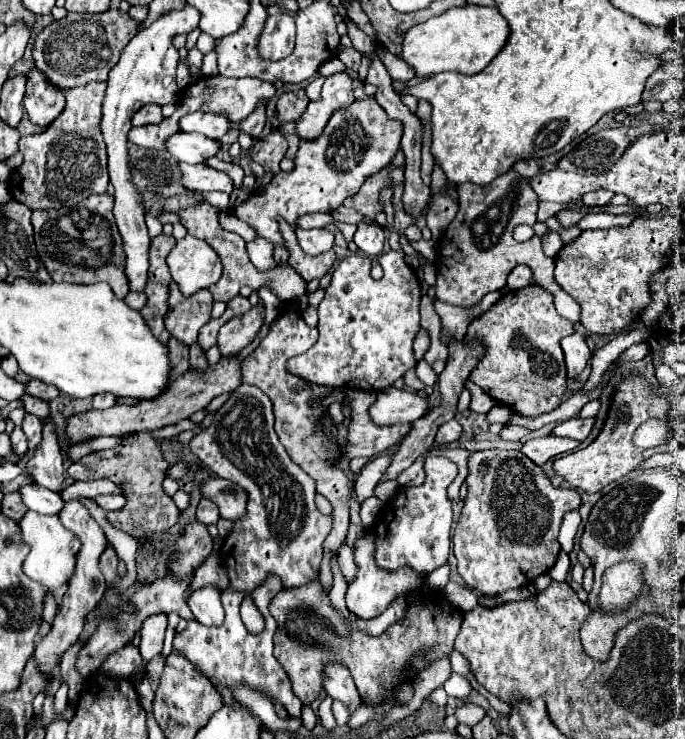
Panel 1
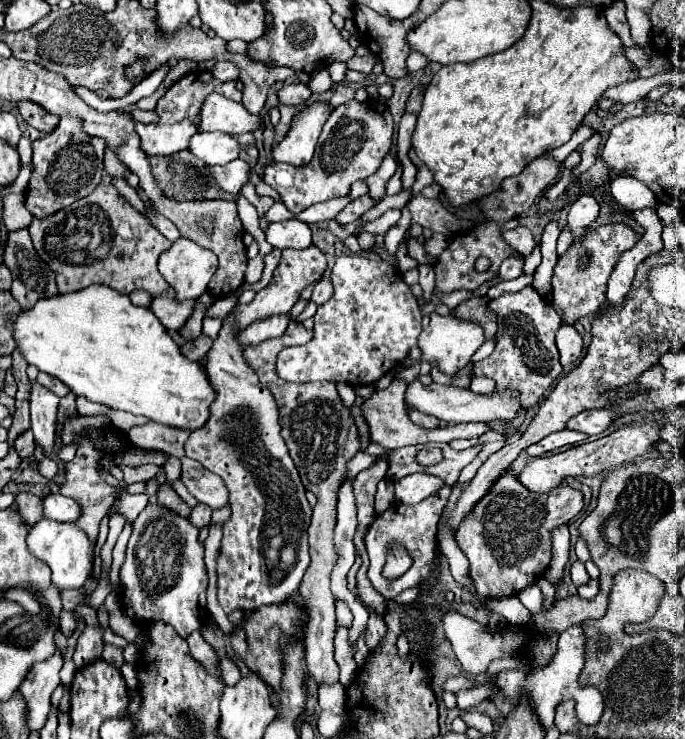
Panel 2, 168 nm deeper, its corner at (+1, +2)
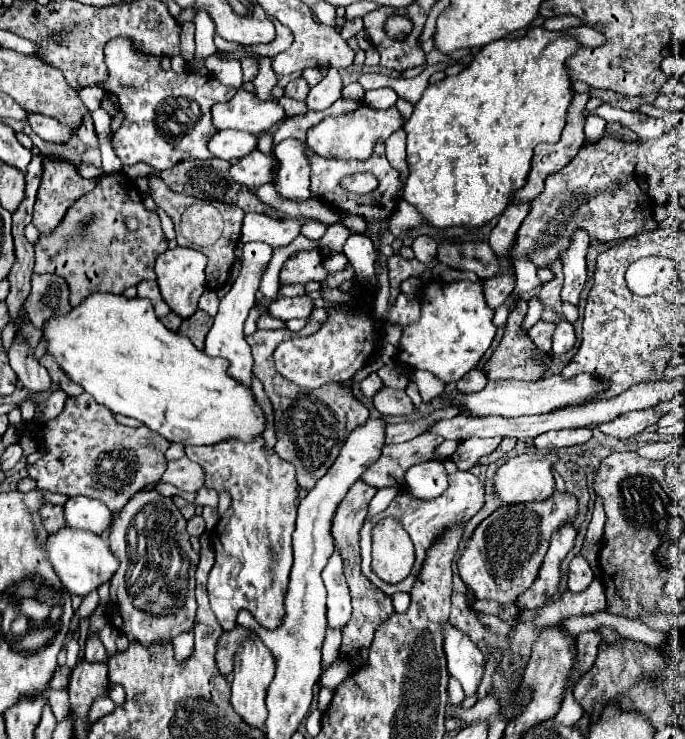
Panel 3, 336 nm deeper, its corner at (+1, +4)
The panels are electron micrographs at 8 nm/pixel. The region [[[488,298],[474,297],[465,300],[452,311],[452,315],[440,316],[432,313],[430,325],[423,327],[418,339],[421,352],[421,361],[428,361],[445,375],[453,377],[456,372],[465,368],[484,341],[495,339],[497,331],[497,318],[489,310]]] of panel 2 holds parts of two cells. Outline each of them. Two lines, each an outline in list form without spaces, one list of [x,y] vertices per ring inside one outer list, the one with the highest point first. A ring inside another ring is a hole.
[[[474,297],[465,300],[452,311],[452,315],[460,321],[476,322],[484,329],[485,341],[495,339],[497,318],[489,310],[488,298]]]
[[[432,313],[430,325],[423,327],[418,339],[418,347],[421,352],[421,361],[428,361],[437,367],[445,375],[453,377],[456,372],[465,368],[475,354],[476,350],[484,344],[484,329],[476,322],[460,321],[453,315],[440,316]]]

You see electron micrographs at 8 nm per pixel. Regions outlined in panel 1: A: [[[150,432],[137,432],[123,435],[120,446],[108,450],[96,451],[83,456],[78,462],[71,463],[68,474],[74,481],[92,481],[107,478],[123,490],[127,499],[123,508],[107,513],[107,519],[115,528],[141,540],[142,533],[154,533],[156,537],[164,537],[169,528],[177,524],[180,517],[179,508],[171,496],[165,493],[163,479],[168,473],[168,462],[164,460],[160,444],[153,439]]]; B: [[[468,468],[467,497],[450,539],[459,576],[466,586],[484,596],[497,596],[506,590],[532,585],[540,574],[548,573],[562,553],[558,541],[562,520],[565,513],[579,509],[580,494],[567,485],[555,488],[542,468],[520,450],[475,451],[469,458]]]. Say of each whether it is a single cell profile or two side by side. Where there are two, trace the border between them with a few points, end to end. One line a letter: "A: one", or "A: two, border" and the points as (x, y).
A: one
B: one

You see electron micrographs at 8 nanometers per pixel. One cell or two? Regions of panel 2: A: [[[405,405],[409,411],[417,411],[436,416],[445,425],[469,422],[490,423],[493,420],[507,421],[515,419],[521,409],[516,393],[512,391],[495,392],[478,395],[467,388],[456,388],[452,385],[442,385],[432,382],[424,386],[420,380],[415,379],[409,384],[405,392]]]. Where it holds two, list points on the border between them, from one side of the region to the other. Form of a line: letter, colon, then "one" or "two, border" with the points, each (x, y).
A: one

